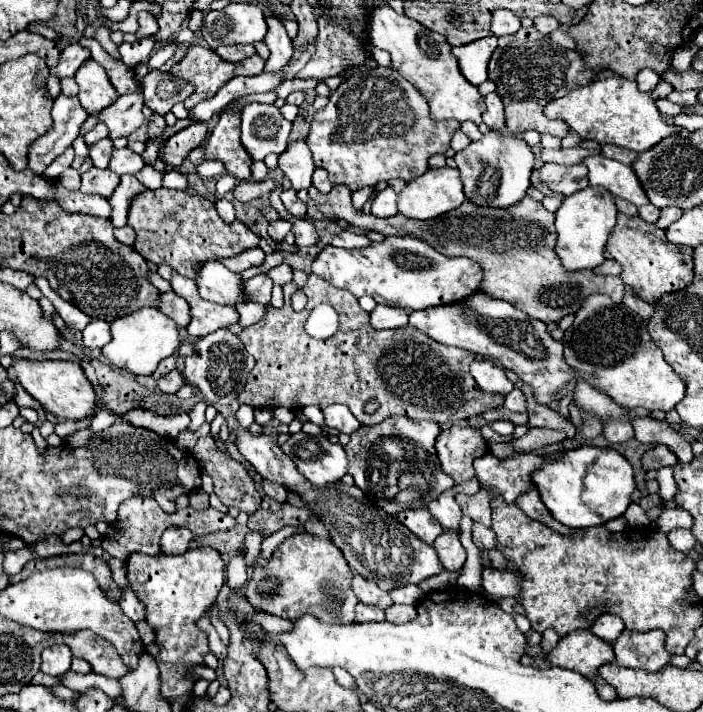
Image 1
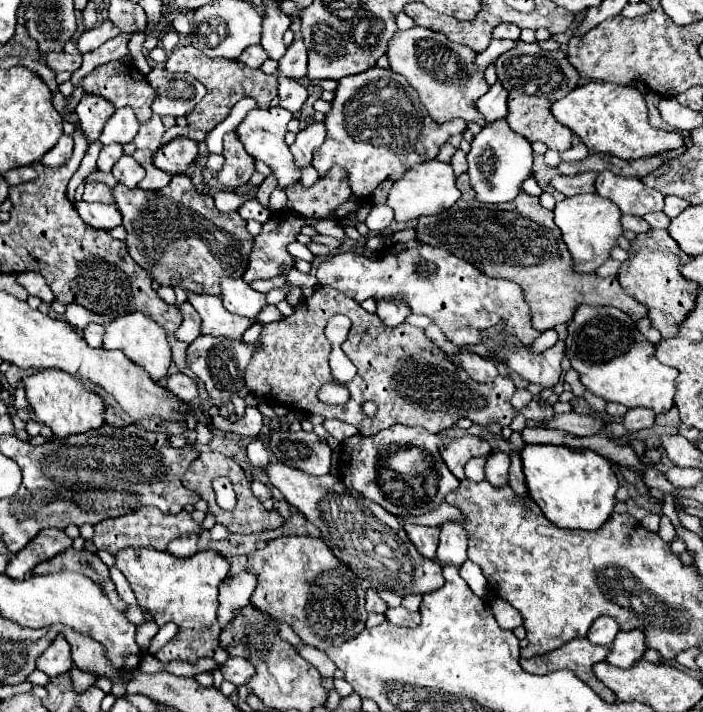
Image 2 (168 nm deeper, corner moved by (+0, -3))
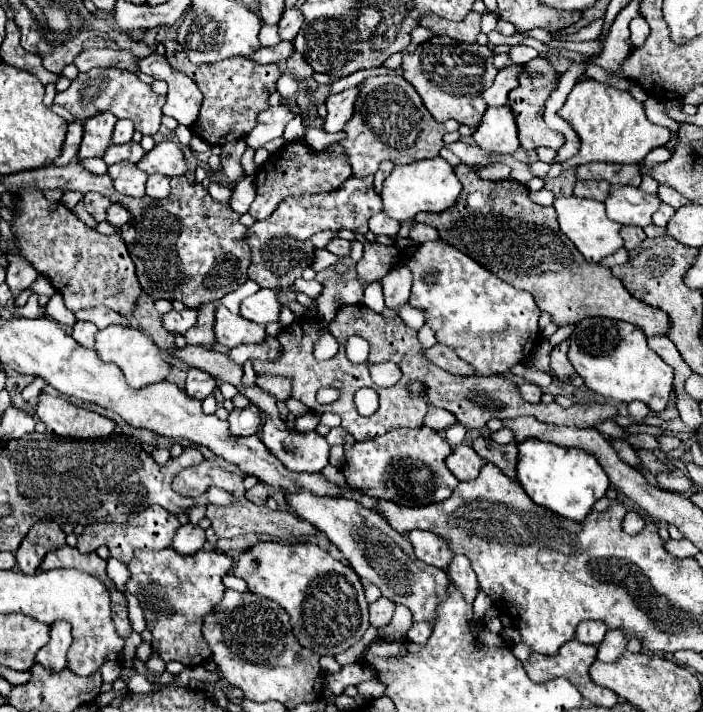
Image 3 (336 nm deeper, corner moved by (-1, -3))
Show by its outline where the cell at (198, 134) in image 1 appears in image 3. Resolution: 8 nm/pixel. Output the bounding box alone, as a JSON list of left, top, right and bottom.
[137,141,187,177]

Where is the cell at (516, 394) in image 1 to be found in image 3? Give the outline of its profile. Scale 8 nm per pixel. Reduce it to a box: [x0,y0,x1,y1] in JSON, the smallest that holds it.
[519,383,541,403]

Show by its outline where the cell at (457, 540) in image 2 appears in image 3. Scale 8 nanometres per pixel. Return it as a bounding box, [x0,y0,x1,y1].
[447,555,479,603]

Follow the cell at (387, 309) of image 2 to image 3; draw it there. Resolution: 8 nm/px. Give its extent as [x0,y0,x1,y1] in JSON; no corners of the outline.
[381,265,411,311]

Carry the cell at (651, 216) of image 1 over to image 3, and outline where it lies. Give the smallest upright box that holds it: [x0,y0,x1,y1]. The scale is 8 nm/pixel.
[653,203,675,227]

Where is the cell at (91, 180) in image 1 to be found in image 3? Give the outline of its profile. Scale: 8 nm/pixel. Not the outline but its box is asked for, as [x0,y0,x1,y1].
[83,193,111,223]

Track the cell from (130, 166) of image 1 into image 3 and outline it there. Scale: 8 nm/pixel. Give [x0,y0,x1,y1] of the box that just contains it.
[109,163,147,197]

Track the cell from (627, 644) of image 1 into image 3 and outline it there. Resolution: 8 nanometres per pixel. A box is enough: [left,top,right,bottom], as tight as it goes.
[597,631,627,663]

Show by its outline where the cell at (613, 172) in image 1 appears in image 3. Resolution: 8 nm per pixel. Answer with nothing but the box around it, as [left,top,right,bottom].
[605,187,659,227]

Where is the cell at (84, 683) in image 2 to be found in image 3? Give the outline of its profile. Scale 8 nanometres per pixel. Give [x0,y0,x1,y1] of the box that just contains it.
[100,661,121,683]

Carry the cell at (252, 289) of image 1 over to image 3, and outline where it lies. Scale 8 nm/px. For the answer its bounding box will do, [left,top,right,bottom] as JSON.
[291,279,321,297]

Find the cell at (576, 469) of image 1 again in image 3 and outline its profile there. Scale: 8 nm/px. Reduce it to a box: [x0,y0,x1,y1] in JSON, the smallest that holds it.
[517,439,609,521]

